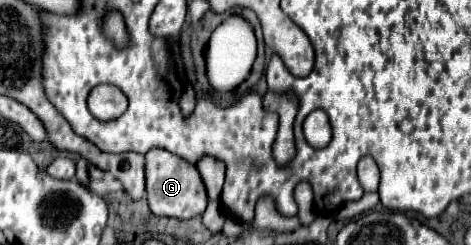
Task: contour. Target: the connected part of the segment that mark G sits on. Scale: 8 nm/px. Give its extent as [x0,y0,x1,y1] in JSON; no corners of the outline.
[145,149,209,219]

